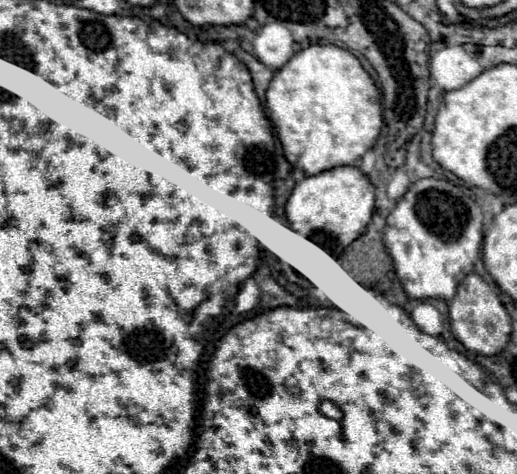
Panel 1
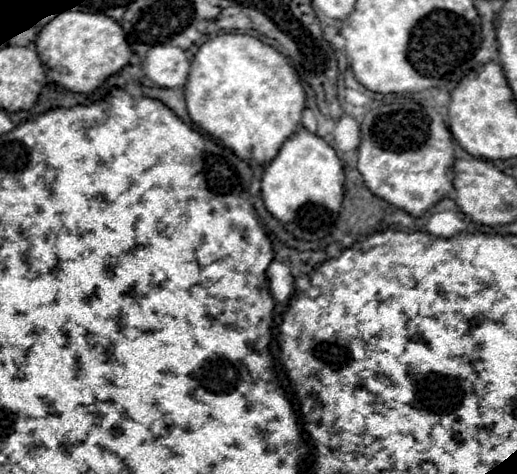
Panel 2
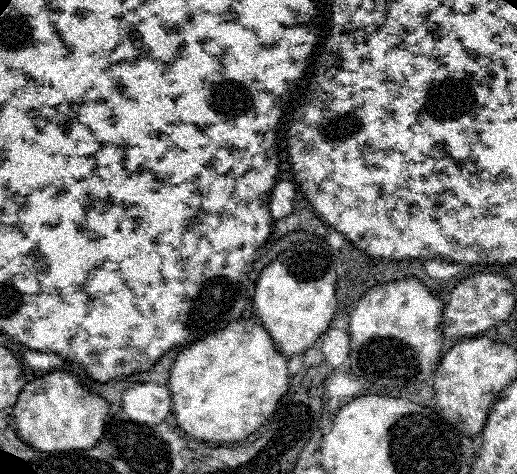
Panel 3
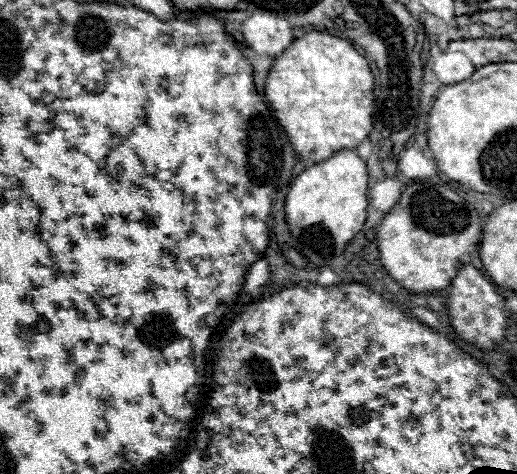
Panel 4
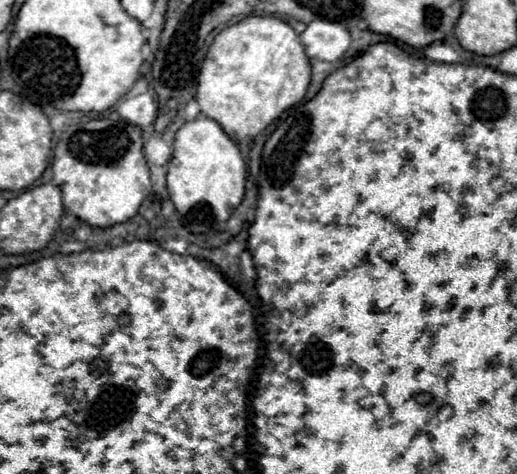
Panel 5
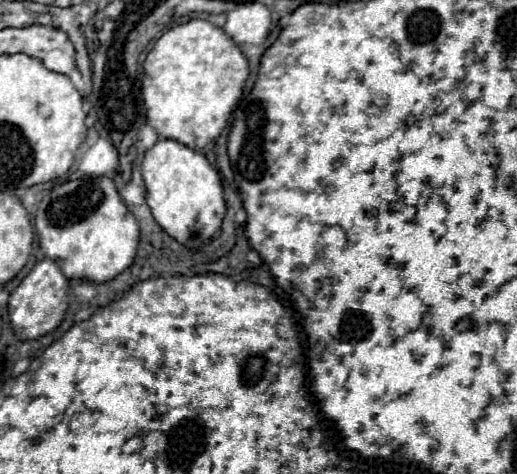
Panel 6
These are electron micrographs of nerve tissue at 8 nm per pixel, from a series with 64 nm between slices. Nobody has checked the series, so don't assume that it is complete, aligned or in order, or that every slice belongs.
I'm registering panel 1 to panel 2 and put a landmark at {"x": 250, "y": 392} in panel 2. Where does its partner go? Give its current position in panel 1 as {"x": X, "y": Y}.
{"x": 168, "y": 370}

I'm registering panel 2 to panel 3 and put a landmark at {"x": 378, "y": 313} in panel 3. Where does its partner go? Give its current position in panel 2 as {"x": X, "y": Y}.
{"x": 385, "y": 171}

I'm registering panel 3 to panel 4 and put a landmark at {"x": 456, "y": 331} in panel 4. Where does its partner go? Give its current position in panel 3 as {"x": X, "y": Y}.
{"x": 472, "y": 278}

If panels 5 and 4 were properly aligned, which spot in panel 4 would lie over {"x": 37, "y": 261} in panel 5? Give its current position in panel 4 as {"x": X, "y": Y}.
{"x": 455, "y": 340}

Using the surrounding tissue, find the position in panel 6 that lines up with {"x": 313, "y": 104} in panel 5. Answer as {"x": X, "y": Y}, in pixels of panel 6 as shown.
{"x": 260, "y": 93}

